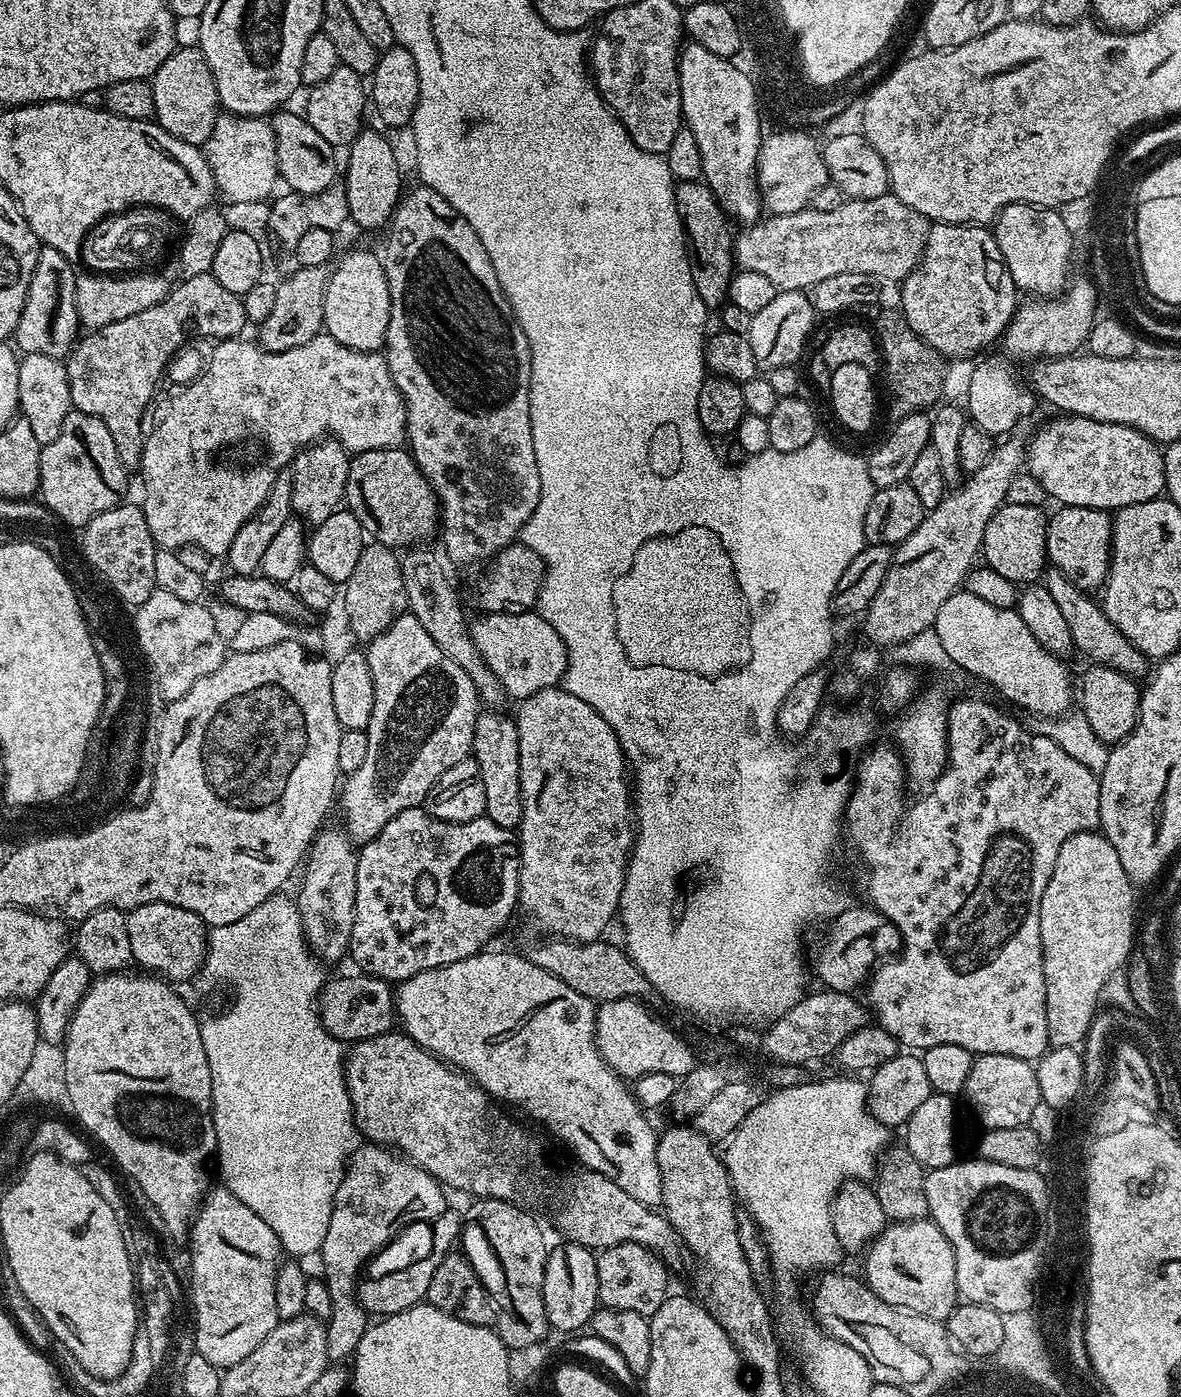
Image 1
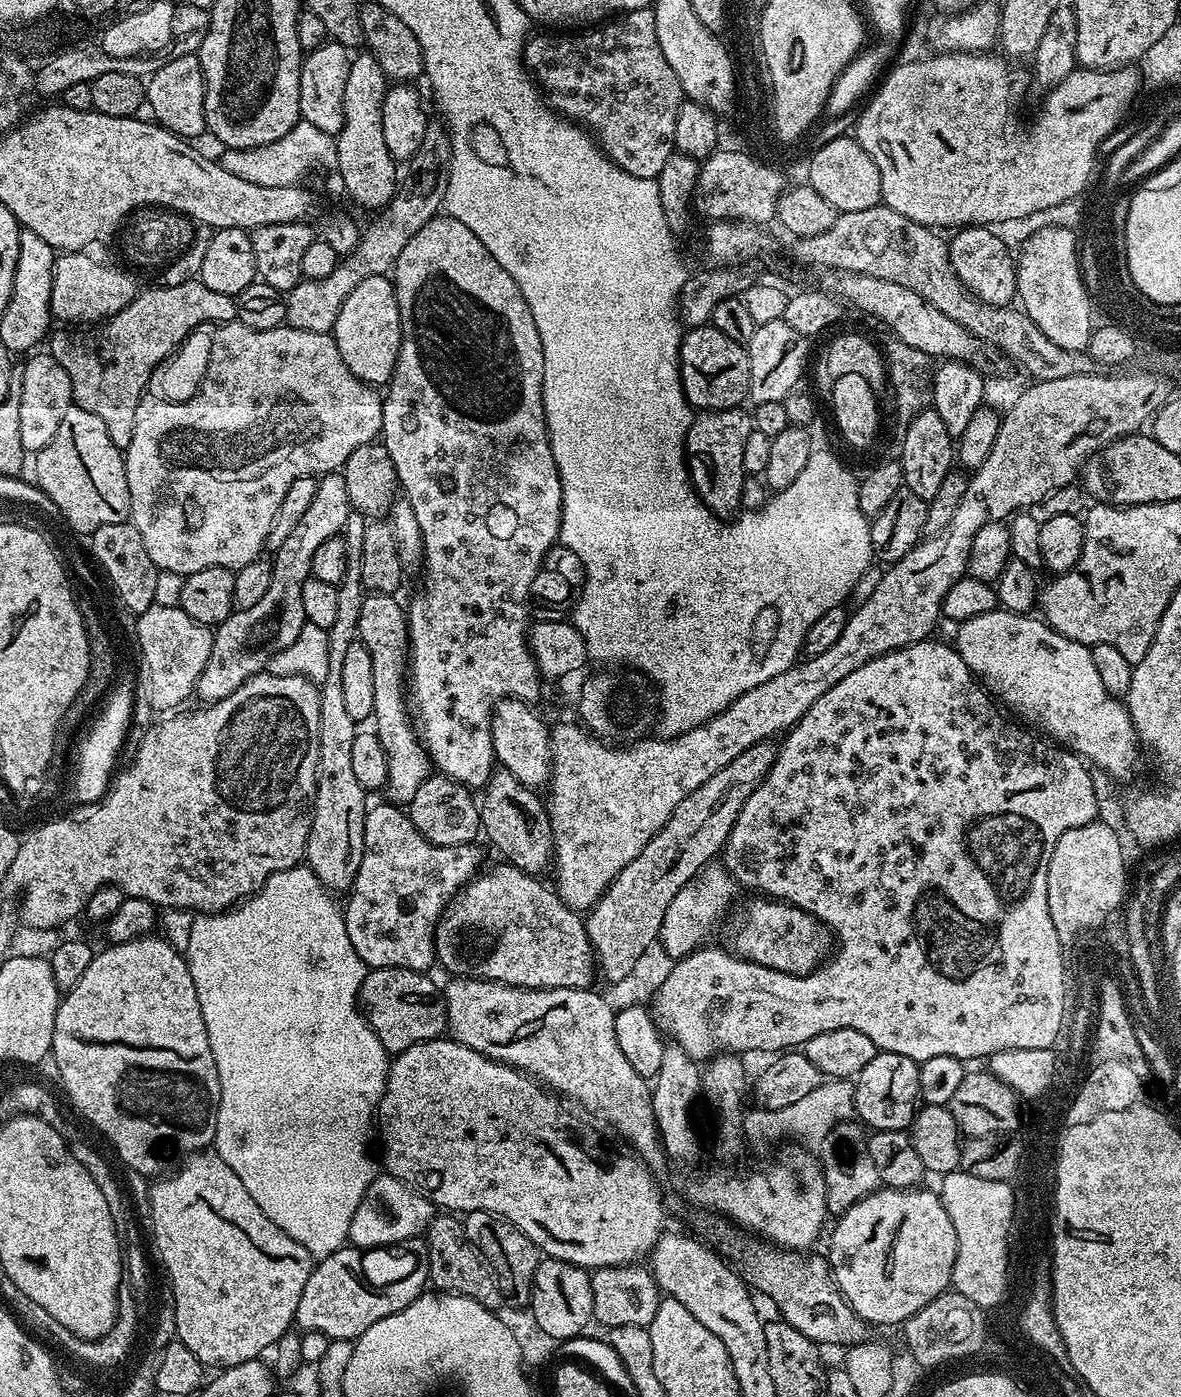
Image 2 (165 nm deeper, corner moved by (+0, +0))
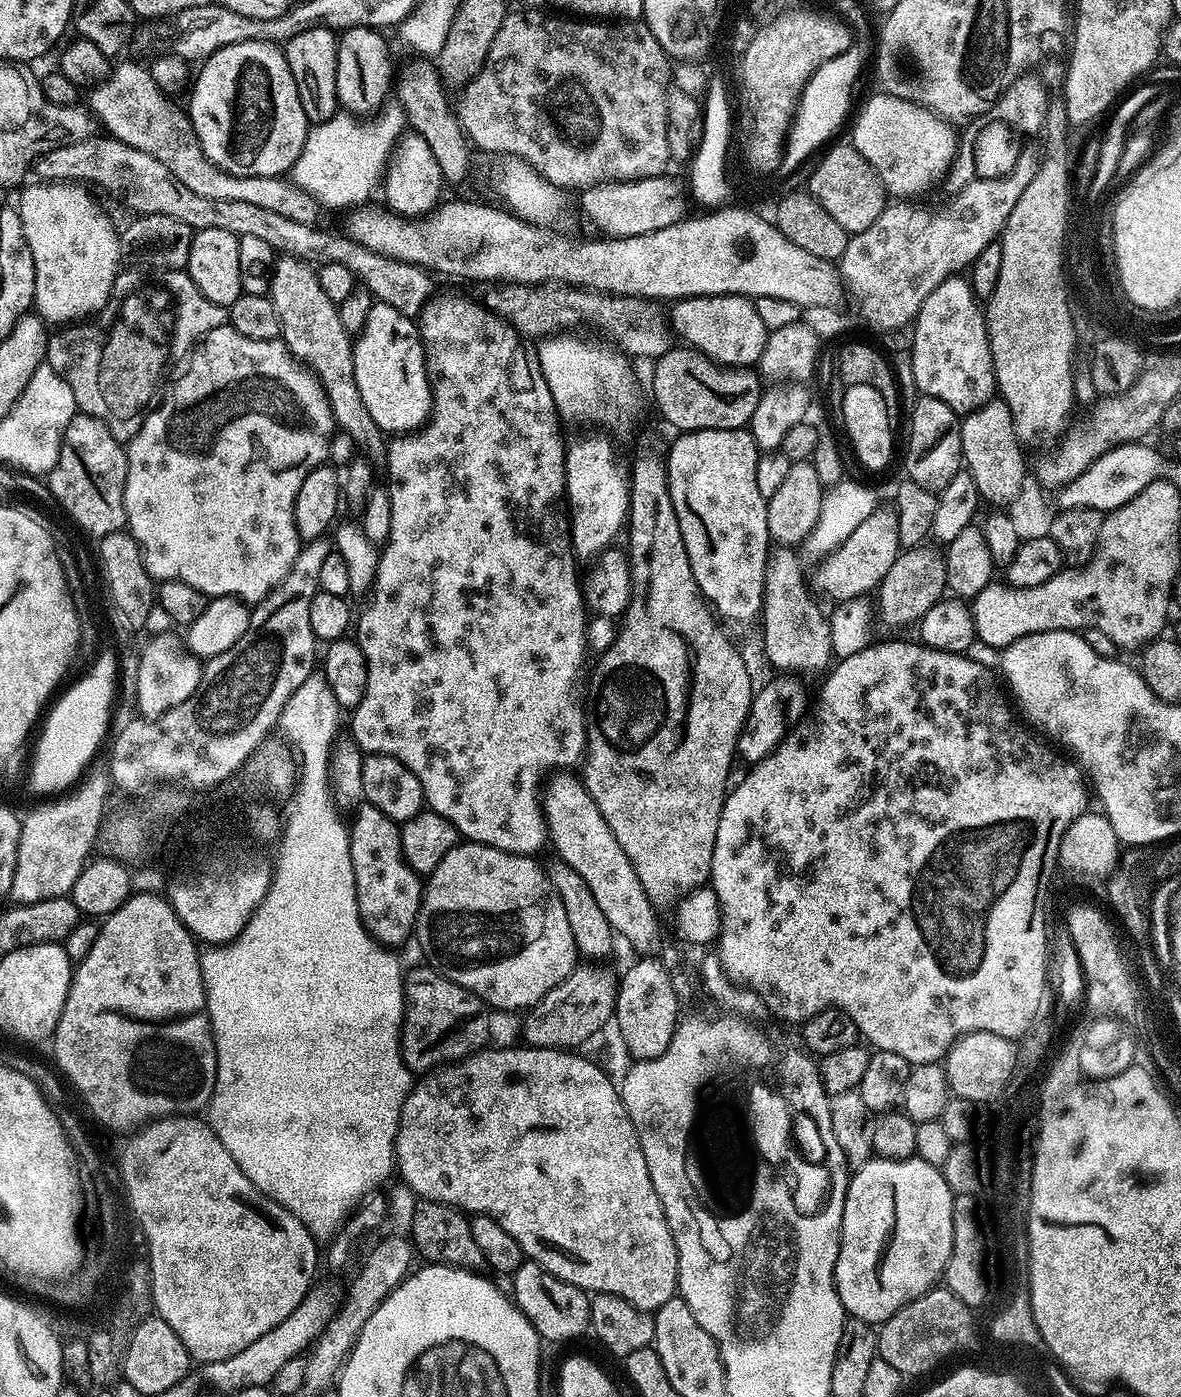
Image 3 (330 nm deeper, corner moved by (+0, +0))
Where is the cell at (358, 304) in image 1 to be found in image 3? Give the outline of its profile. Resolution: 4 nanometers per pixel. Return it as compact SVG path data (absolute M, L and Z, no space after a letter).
M373 303L355 337L352 357L358 394L362 394L366 410L370 410L370 418L374 418L376 425L385 434L411 432L427 421L432 411L432 388L428 384L428 368L424 365L424 344L420 340L420 330L413 317L394 310L394 306L389 304Z

